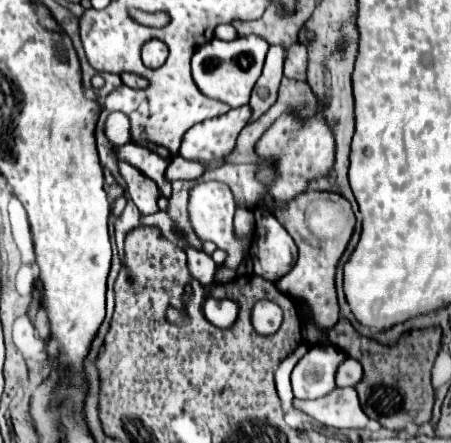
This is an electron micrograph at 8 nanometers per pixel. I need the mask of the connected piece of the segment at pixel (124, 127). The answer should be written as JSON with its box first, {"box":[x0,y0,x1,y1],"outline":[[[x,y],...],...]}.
{"box":[104,112,130,144],"outline":[[[110,112],[104,124],[104,134],[112,144],[126,144],[130,142],[130,122],[120,112]]]}

